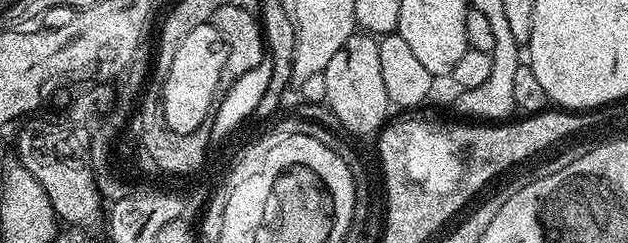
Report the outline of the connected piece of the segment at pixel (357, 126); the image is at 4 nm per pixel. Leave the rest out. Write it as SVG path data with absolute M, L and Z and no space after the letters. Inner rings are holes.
M352 34L345 46L333 55L322 73L325 77L326 106L330 107L336 119L343 125L344 132L373 135L384 126L391 104L385 92L379 64L379 44L370 34Z

